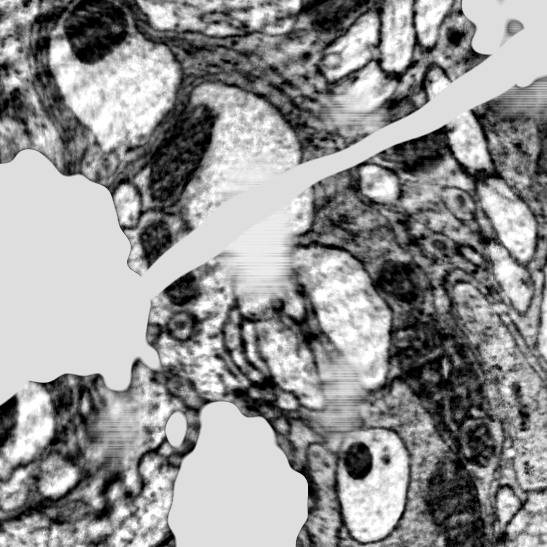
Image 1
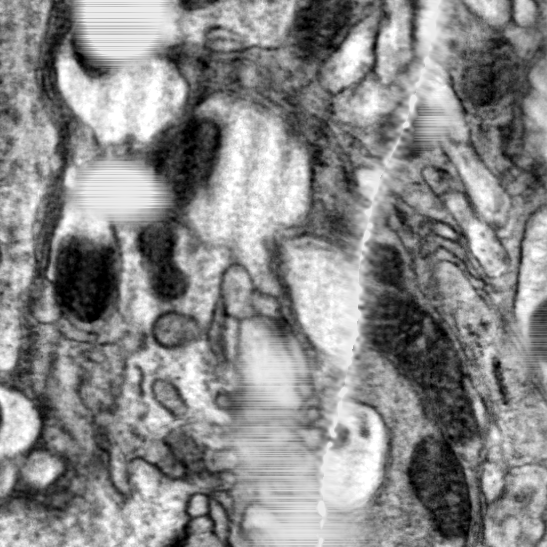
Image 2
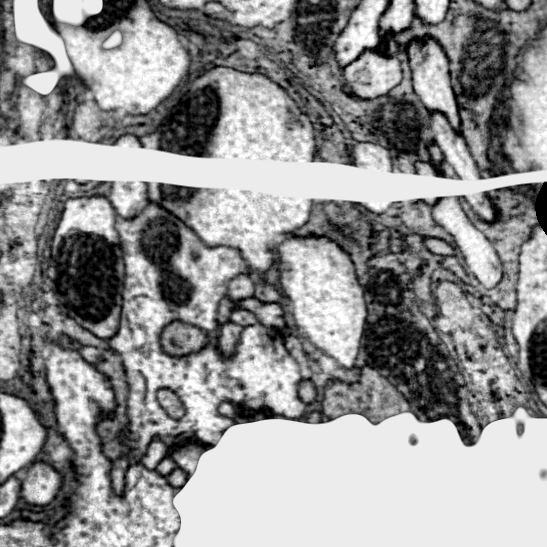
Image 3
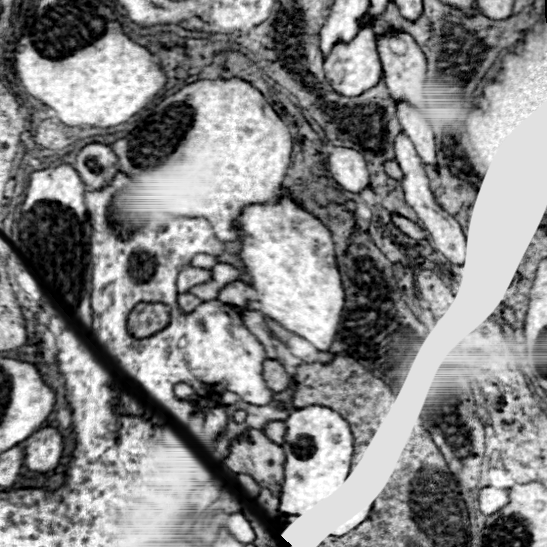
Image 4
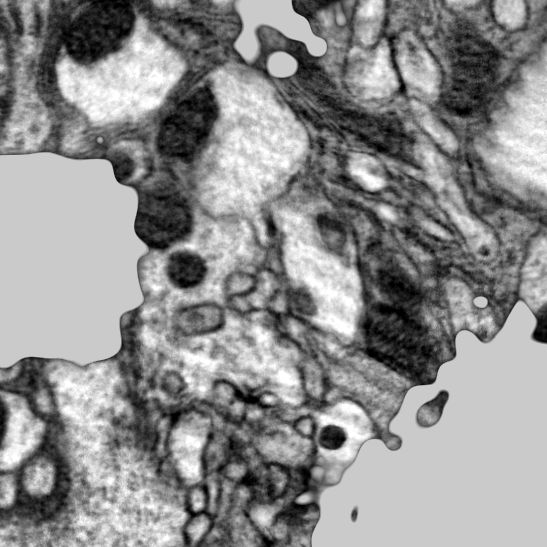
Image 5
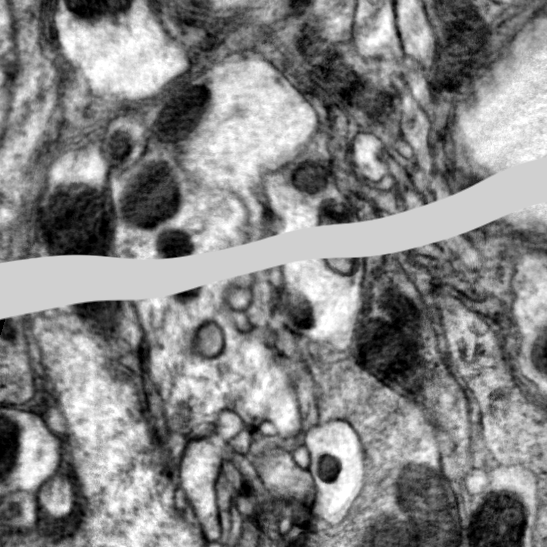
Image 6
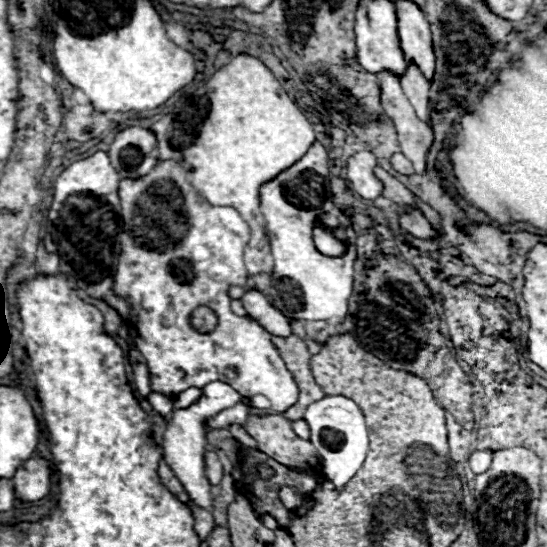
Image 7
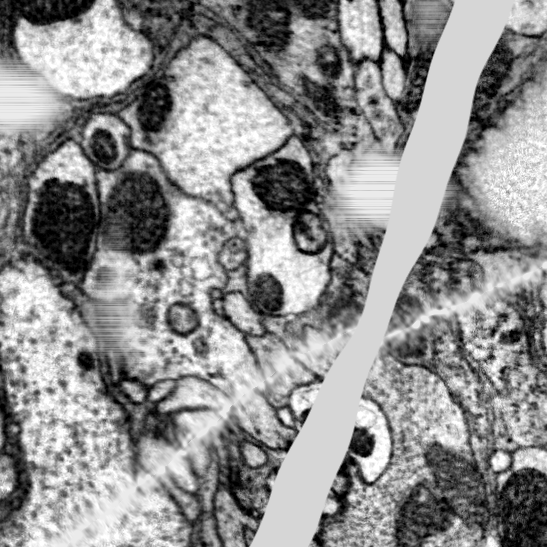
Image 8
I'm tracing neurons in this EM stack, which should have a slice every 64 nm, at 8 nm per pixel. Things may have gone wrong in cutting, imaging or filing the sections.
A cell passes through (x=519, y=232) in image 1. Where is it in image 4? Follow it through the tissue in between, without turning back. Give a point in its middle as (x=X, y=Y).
(x=414, y=123)

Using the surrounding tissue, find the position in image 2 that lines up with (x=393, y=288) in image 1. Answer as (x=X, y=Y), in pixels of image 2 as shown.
(x=377, y=270)

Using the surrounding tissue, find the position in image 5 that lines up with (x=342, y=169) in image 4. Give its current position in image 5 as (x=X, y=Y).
(x=361, y=171)

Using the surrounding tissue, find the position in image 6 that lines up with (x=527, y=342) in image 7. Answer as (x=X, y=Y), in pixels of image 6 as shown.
(x=521, y=358)

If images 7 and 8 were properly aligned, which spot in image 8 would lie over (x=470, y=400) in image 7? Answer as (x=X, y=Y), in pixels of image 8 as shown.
(x=484, y=398)

